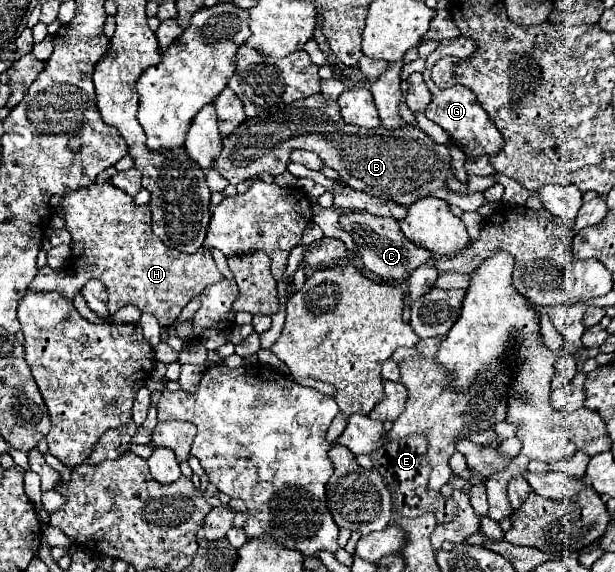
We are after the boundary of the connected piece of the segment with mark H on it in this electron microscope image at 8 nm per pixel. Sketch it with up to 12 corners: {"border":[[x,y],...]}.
{"border":[[111,182],[63,194],[71,266],[33,292],[75,298],[89,278],[111,314],[167,328],[223,276],[221,251],[185,254]]}

